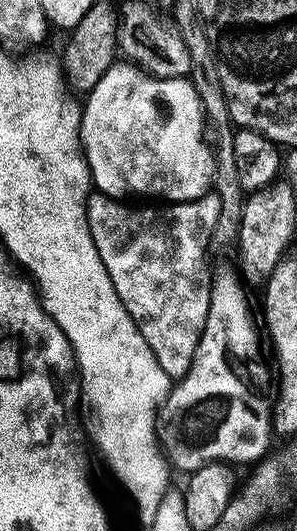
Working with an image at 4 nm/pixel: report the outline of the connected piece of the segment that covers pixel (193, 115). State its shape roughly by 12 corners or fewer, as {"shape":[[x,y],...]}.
{"shape":[[118,60],[85,95],[109,198],[187,202],[216,154],[185,78]]}

